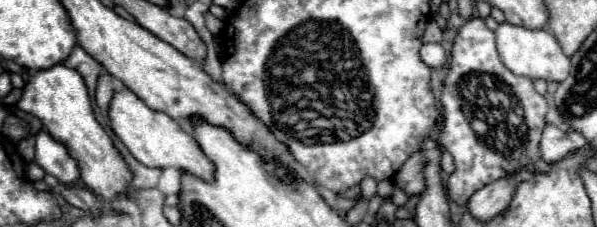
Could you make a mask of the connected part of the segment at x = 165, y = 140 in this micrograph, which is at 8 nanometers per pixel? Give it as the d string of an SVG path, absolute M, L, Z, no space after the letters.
M123 88L113 94L109 104L109 120L111 130L117 134L117 138L129 148L129 152L145 166L151 168L177 168L191 172L203 180L213 180L213 164L211 160L201 152L195 138L181 128L177 120L167 116L165 112L149 108L141 98L137 98L129 88Z

